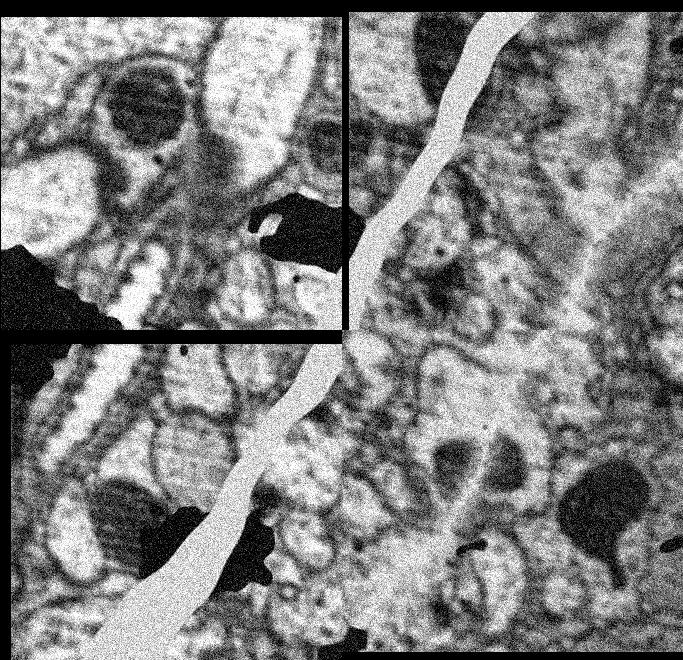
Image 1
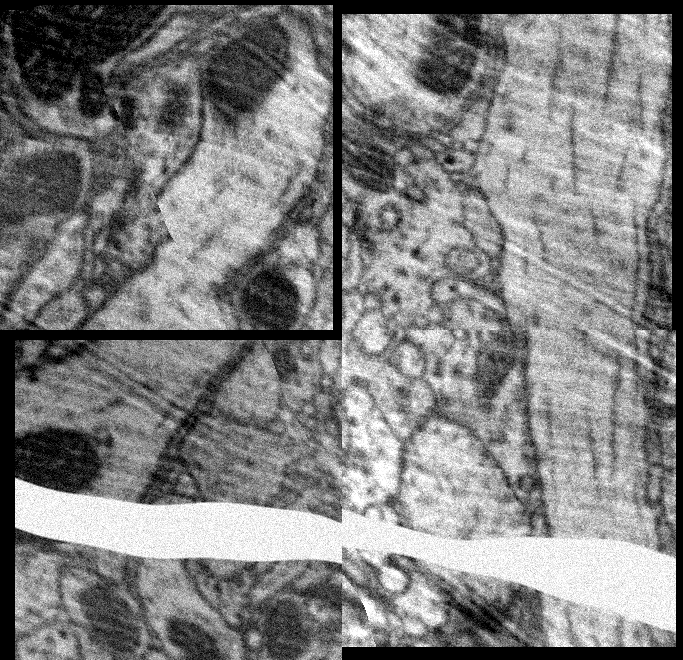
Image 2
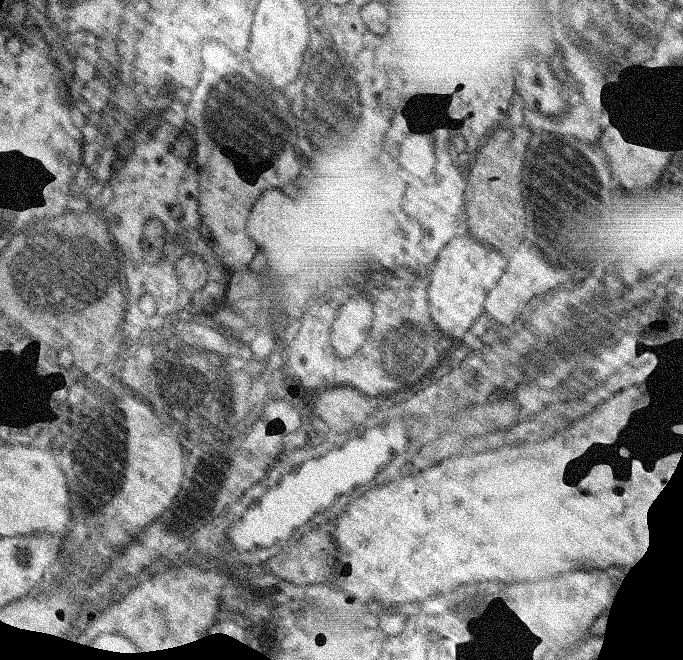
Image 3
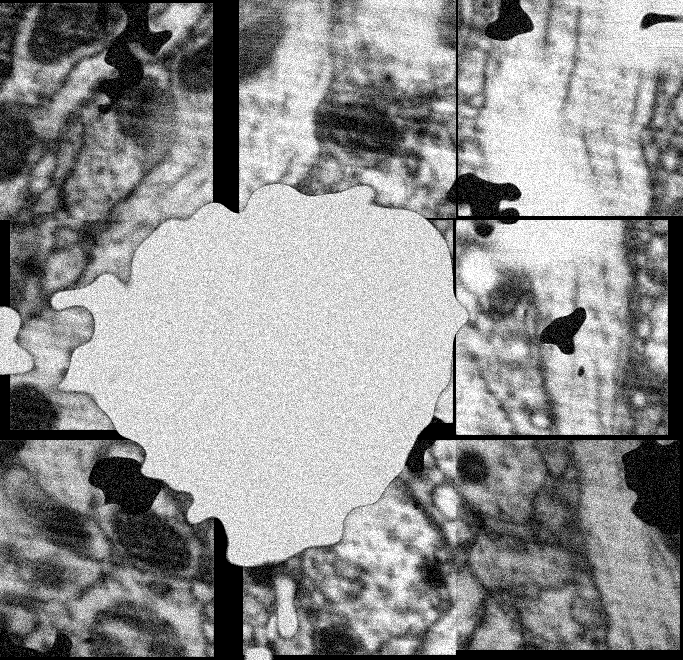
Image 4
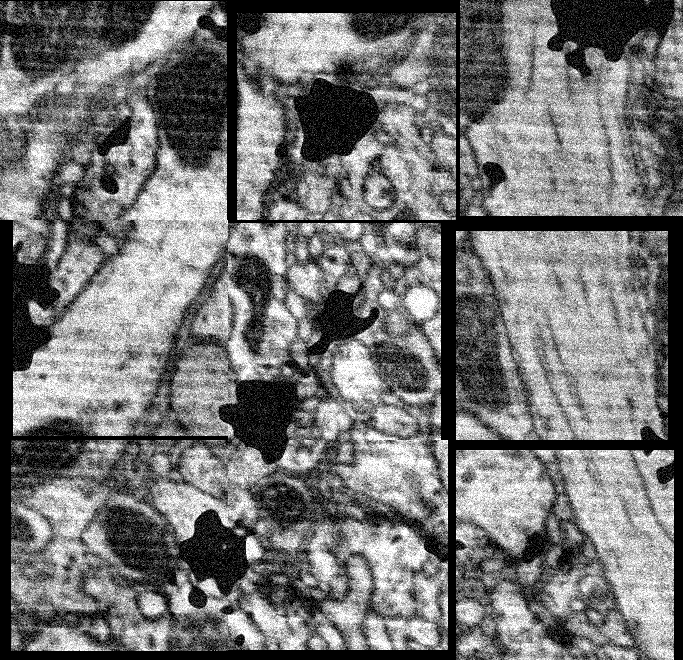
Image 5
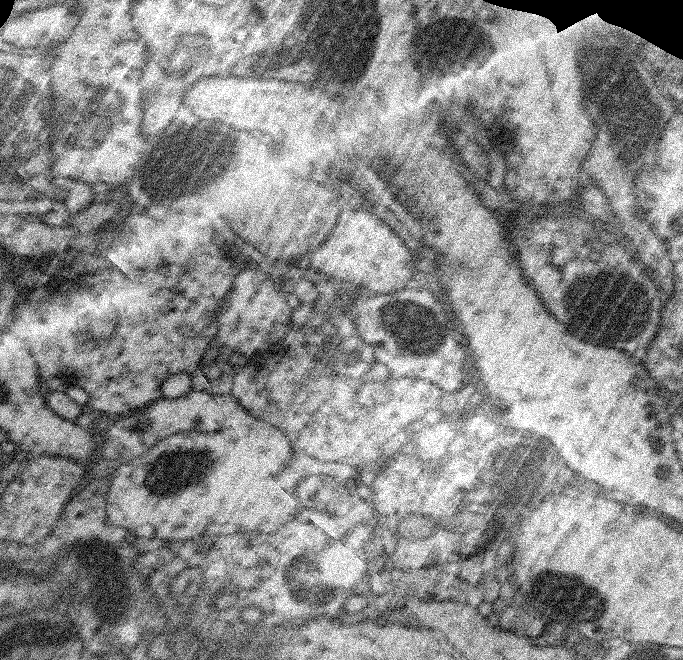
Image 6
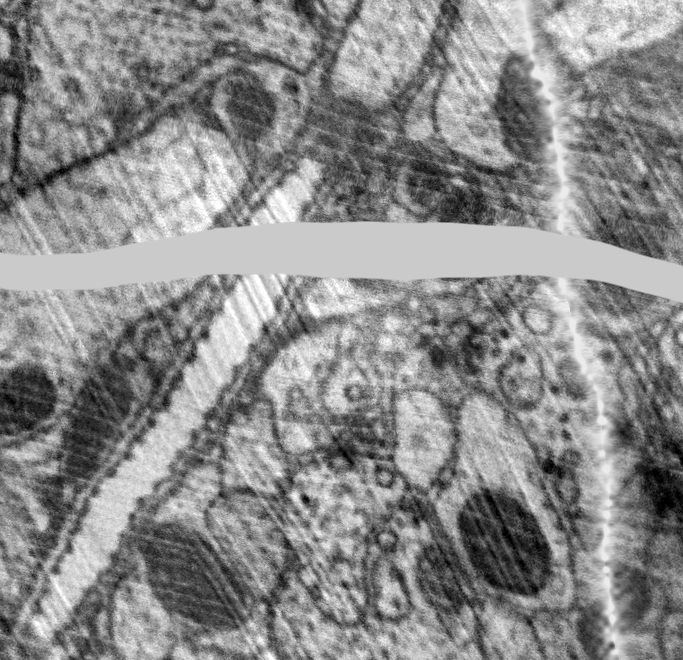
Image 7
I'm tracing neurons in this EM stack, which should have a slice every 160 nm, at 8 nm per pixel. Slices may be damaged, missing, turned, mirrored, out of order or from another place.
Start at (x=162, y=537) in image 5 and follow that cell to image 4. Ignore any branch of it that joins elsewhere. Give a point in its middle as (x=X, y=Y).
(x=56, y=522)

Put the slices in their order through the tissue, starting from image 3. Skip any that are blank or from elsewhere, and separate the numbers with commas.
3, 7, 1, 6, 4, 2, 5

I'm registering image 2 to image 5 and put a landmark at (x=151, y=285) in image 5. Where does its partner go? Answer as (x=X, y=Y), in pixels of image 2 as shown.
(x=164, y=324)

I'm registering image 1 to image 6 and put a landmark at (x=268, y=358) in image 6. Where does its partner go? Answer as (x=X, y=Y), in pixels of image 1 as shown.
(x=351, y=405)

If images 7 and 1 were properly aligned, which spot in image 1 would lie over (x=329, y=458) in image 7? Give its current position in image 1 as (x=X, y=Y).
(x=271, y=392)

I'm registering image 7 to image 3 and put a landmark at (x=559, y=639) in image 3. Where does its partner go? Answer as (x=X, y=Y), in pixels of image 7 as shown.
(x=29, y=114)

